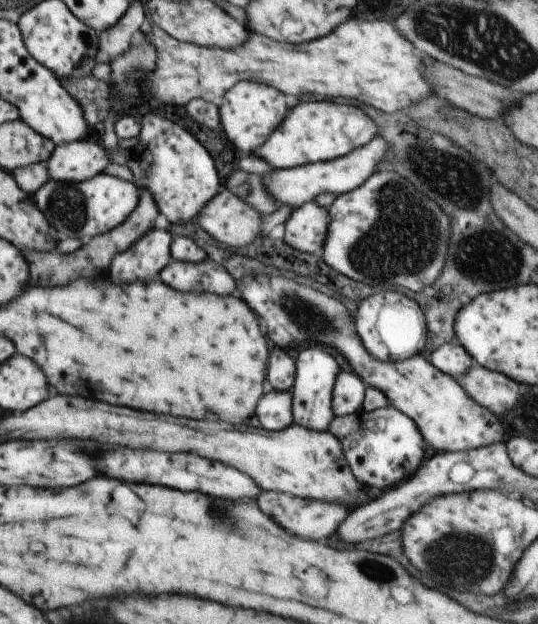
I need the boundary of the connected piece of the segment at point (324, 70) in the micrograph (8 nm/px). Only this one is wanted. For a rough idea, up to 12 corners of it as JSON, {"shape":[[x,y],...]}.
{"shape":[[386,20],[222,51],[152,23],[148,93],[220,101],[244,80],[386,113],[434,91]]}

